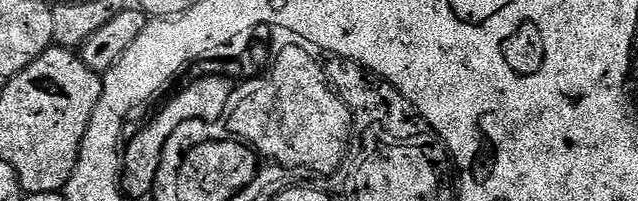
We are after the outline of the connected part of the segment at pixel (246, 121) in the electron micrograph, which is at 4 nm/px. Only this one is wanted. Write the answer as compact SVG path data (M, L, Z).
M286 46L273 57L265 82L258 79L249 81L250 92L240 94L236 106L230 109L228 132L238 136L239 141L249 144L259 156L269 153L270 159L280 160L286 170L316 168L321 172L329 172L346 151L343 147L347 132L346 110L327 92L322 76L319 76L318 68L314 66L315 57L306 53L305 47L302 48Z

